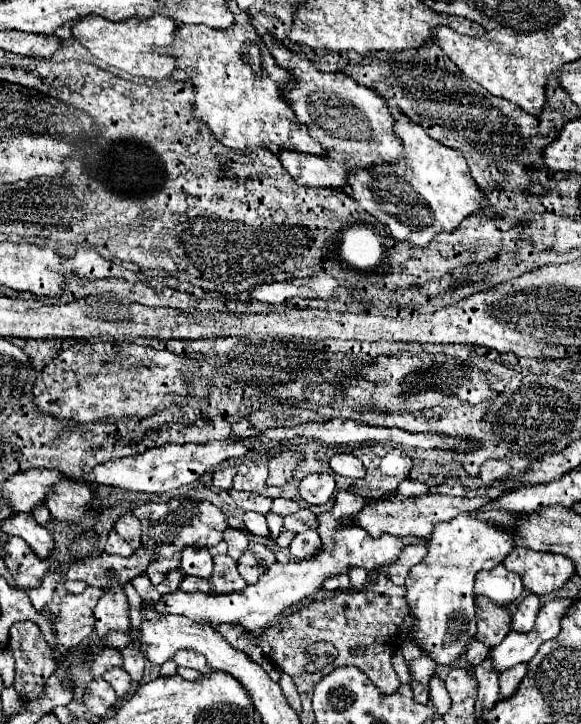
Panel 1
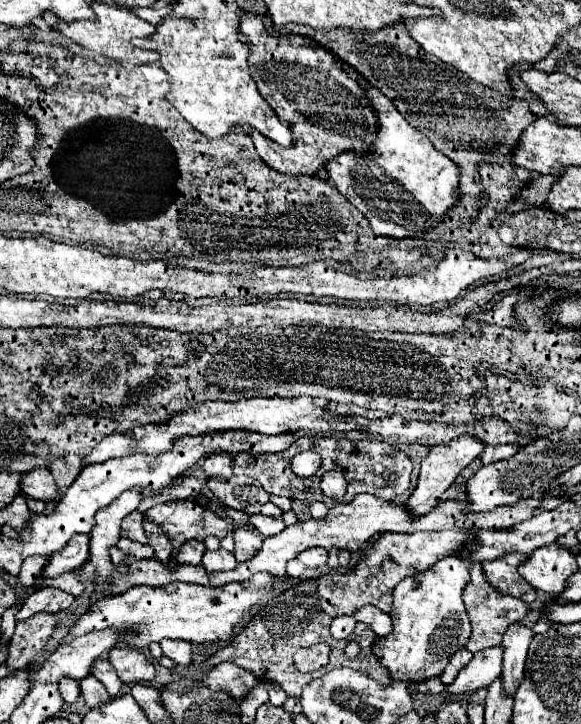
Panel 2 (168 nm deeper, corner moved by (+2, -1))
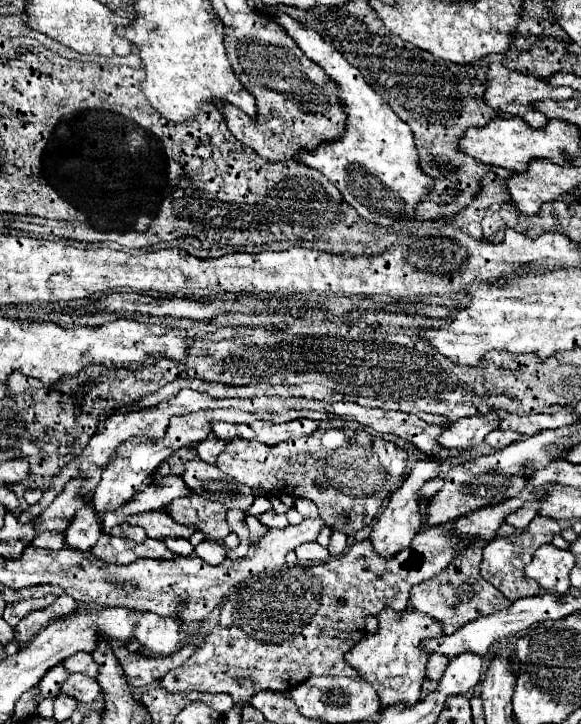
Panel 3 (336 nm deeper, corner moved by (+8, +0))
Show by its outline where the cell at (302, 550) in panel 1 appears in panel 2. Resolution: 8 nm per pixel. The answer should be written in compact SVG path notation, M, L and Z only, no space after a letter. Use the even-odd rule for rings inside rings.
M315 547L315 549L307 549L307 551L301 551L297 555L297 559L301 563L305 563L307 567L319 567L319 565L325 565L327 563L327 551L321 549L321 547Z

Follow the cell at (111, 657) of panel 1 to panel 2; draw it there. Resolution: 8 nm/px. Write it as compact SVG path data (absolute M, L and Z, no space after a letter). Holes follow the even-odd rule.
M111 649L107 653L107 661L115 667L123 683L145 683L155 677L155 667L145 657L145 653L137 649Z

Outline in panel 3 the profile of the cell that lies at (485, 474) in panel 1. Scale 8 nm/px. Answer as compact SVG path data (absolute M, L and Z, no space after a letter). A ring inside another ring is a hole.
M493 430L493 432L485 438L485 442L487 442L489 446L493 446L495 450L501 450L501 448L505 448L505 446L509 446L509 444L513 444L513 442L517 442L517 440L521 440L521 438L523 438L521 434L511 432L511 430Z

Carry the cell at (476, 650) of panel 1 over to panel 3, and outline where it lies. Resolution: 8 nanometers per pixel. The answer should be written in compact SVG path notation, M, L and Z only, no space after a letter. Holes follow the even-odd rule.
M431 654L429 656L429 662L427 662L427 678L429 680L441 680L445 668L447 668L447 662L449 658L447 656L441 656L441 654Z

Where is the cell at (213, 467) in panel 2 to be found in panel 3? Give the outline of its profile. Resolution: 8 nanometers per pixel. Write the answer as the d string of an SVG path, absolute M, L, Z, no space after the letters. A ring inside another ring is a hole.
M207 438L197 446L197 456L209 464L215 464L215 458L219 452L223 452L225 442L219 438Z

